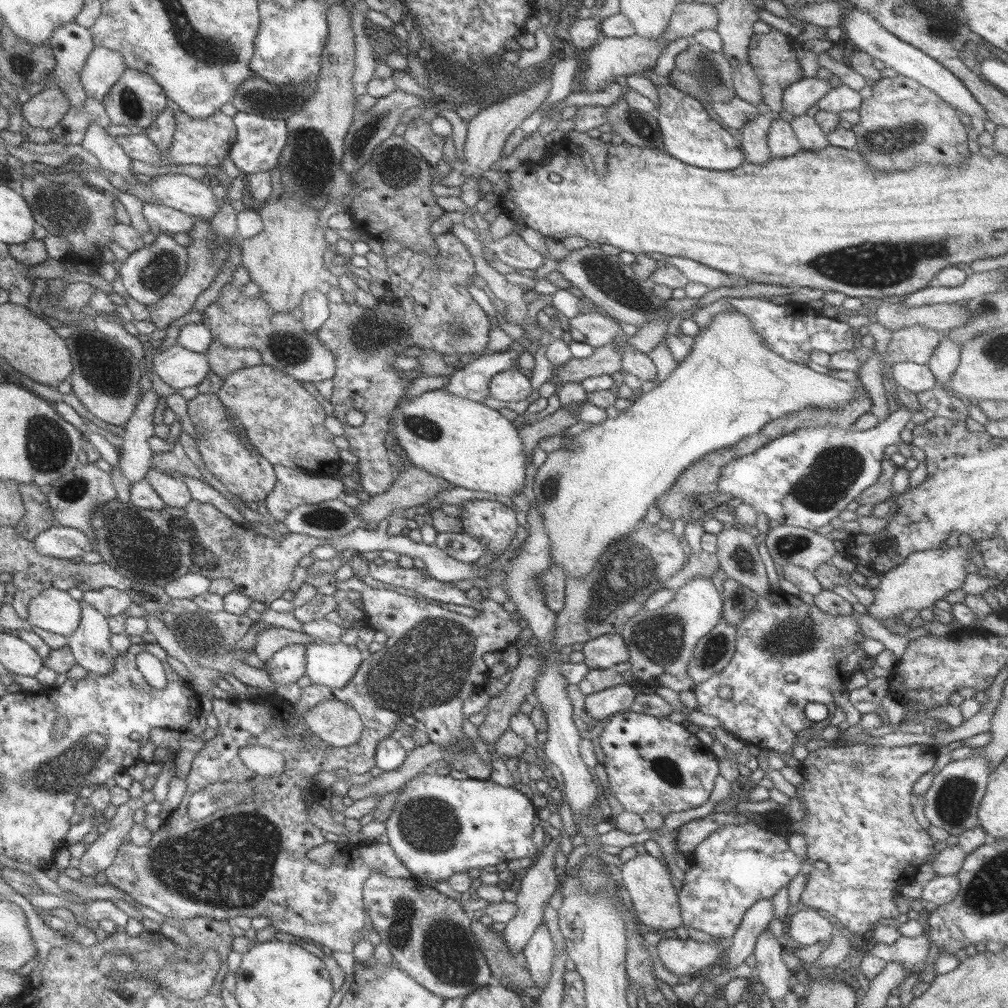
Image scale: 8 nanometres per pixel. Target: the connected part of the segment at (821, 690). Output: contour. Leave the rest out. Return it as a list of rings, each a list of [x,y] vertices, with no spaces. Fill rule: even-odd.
[[[784,591],[770,592],[766,597],[756,596],[756,607],[737,627],[735,653],[726,668],[692,688],[698,700],[697,710],[716,718],[719,726],[752,750],[766,749],[782,753],[788,766],[798,768],[800,760],[790,753],[797,740],[796,734],[811,728],[813,724],[805,716],[805,706],[810,702],[825,705],[830,715],[827,722],[830,721],[836,711],[832,694],[836,689],[846,687],[856,672],[858,659],[865,655],[860,646],[864,638],[854,614],[830,616],[816,606],[805,604],[797,595]],[[721,686],[730,686],[734,690],[730,700],[720,698],[718,688]]]

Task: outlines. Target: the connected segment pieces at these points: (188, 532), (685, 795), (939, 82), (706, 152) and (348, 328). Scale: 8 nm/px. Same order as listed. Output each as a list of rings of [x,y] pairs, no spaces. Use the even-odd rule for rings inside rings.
[[[117,499],[97,506],[92,513],[93,524],[98,542],[96,551],[114,568],[121,576],[128,580],[144,585],[165,587],[168,582],[192,572],[210,578],[226,578],[234,584],[234,591],[248,596],[252,601],[270,605],[274,600],[282,598],[289,589],[289,584],[294,579],[294,571],[299,566],[300,560],[308,557],[312,550],[323,544],[323,539],[314,538],[306,534],[288,533],[284,538],[275,541],[266,535],[257,534],[255,531],[237,525],[228,516],[222,514],[211,504],[204,504],[197,500],[191,501],[184,508],[172,508],[168,505],[162,510],[144,510],[129,504],[124,504]],[[226,540],[237,540],[235,551],[225,550]]]
[[[627,710],[618,712],[606,720],[606,726],[598,740],[604,752],[603,766],[608,775],[609,788],[625,811],[638,816],[647,812],[657,812],[666,817],[672,812],[700,807],[710,798],[714,780],[719,774],[719,759],[709,746],[704,745],[683,725],[671,722],[666,717],[656,718]]]
[[[848,5],[842,30],[856,49],[869,54],[873,59],[880,60],[886,70],[891,70],[895,75],[901,75],[922,84],[961,115],[966,114],[970,119],[980,119],[983,122],[988,119],[984,108],[974,100],[970,90],[954,74],[934,58],[930,58],[915,46],[902,42],[897,36],[888,32],[870,13]]]
[[[670,84],[656,86],[656,94],[660,107],[656,108],[655,117],[662,133],[665,153],[683,164],[712,171],[734,170],[746,162],[739,140],[712,120],[698,99],[684,95]]]
[[[451,232],[435,236],[434,244],[438,247],[437,256],[418,254],[410,249],[401,249],[392,256],[387,256],[386,269],[390,282],[385,284],[385,294],[378,299],[374,310],[366,310],[357,303],[329,303],[329,317],[315,332],[317,339],[326,346],[335,358],[335,374],[333,380],[333,393],[330,398],[333,416],[338,418],[344,429],[344,436],[348,440],[349,450],[358,458],[358,472],[360,473],[359,490],[364,490],[373,497],[386,492],[394,479],[399,475],[391,464],[391,453],[384,445],[384,438],[388,434],[389,419],[394,409],[403,398],[408,379],[404,379],[404,372],[393,367],[393,356],[402,355],[405,348],[418,346],[443,354],[462,355],[487,352],[488,331],[491,329],[490,321],[484,310],[472,299],[468,287],[475,274],[475,262],[467,248],[452,235]],[[452,323],[463,326],[463,334],[454,336],[449,332]],[[348,410],[359,410],[365,415],[361,426],[353,427],[346,422],[345,414]]]

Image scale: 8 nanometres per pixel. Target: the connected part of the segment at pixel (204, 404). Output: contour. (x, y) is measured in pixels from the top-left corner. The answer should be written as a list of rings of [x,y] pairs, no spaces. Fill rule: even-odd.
[[[216,393],[198,394],[187,401],[187,413],[190,416],[196,432],[200,434],[198,450],[202,460],[216,480],[220,480],[226,490],[245,503],[264,502],[266,495],[277,483],[273,464],[259,455],[255,448],[246,448],[239,439],[237,432],[233,430],[231,422],[225,415],[225,406],[220,402]]]

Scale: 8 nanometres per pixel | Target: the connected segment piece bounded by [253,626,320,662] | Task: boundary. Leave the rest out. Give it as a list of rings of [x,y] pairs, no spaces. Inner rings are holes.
[[[287,626],[272,627],[258,632],[255,636],[253,652],[256,653],[256,656],[262,662],[268,662],[284,646],[290,646],[290,644],[306,646],[308,644],[318,643],[320,643],[318,639],[314,639],[314,637],[310,637],[305,633],[293,632]]]

